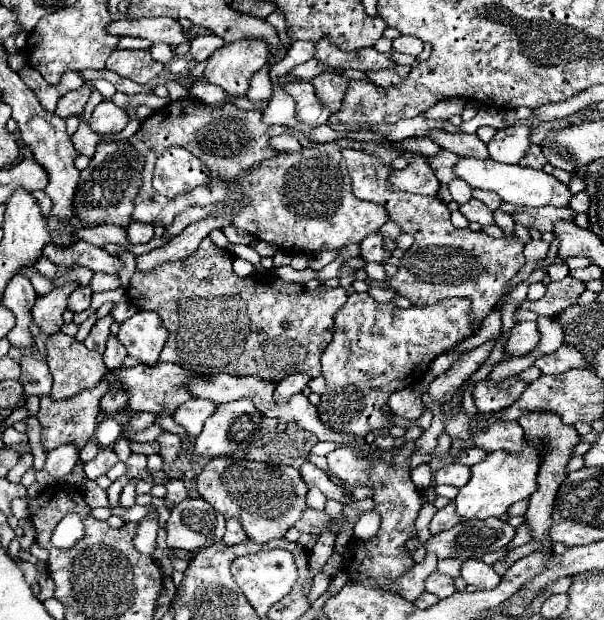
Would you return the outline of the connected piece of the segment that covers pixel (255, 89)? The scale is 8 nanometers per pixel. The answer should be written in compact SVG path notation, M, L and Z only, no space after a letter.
M265 64L259 72L257 72L253 78L251 79L250 87L249 87L249 101L261 101L261 100L267 100L269 101L271 98L271 94L273 92L273 87L271 84L271 80L269 78L269 71L270 68L266 67L269 66L268 64Z

